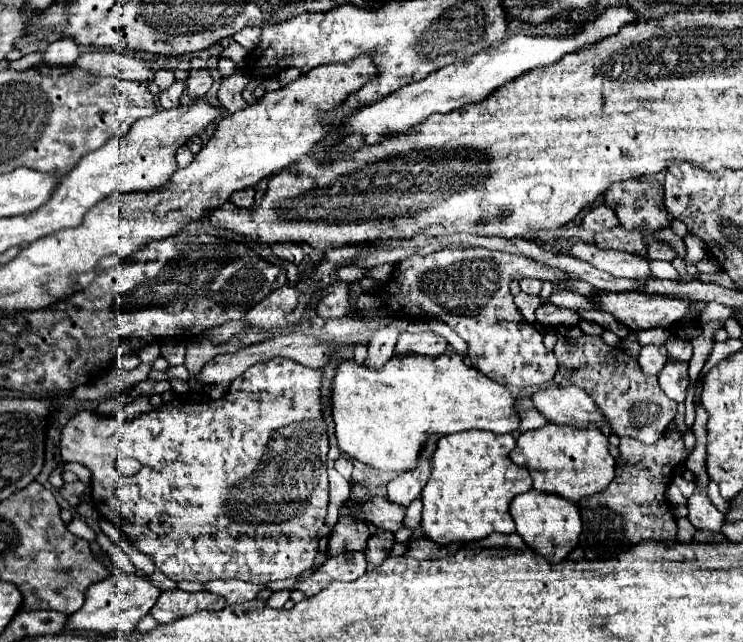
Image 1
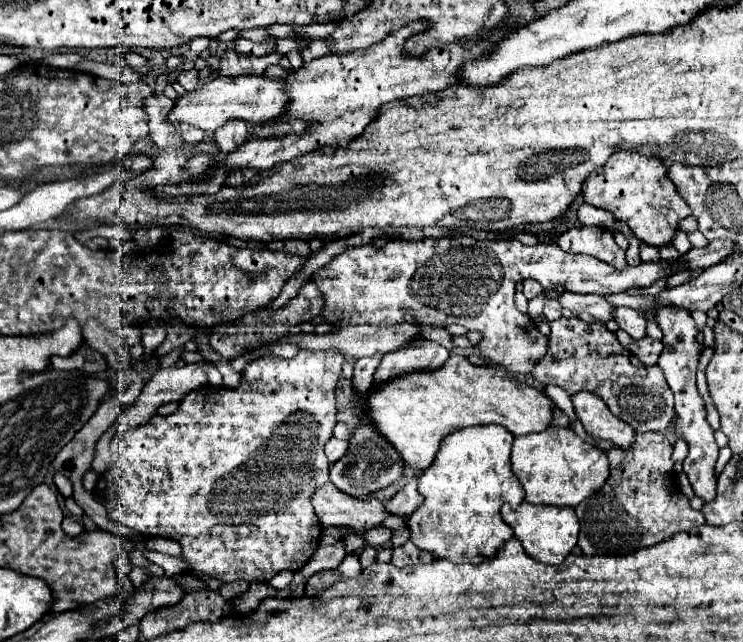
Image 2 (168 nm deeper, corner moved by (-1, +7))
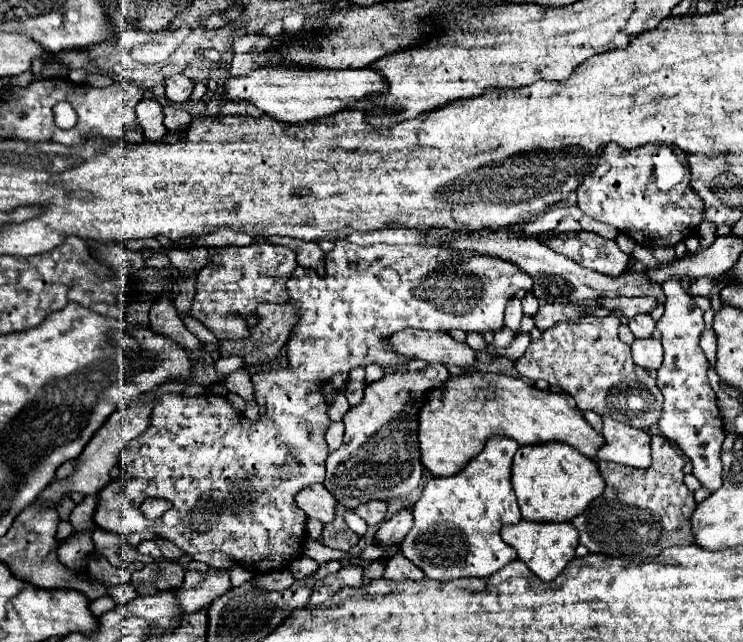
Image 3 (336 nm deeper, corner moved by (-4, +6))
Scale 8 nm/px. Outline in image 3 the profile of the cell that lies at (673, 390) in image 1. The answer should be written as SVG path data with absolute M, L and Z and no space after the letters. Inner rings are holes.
M670 277L662 283L666 293L664 315L656 323L662 331L662 347L664 347L664 363L658 369L656 385L664 395L662 415L658 421L660 435L666 437L670 443L676 443L682 453L692 461L694 477L702 483L702 487L716 491L722 485L722 465L720 465L720 451L726 437L722 417L718 413L716 395L708 383L706 371L708 361L702 353L698 339L704 331L702 309L694 305L694 299L682 289L678 277Z

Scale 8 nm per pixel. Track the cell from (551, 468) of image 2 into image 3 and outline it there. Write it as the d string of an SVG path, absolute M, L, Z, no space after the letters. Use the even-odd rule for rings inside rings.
M548 443L520 447L512 465L512 489L518 497L522 519L526 521L572 521L604 491L604 479L596 463L570 445Z

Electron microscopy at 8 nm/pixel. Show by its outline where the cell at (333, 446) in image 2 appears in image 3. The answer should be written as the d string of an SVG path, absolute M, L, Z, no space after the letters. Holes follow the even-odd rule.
M330 423L328 425L324 437L326 437L326 443L328 443L328 449L330 451L336 451L340 447L342 435L344 435L344 425L342 423Z

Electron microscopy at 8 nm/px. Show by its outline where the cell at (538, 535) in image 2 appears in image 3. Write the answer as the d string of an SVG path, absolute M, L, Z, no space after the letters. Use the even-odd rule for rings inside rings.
M522 519L518 525L506 525L502 529L502 539L512 545L518 559L542 581L554 581L574 559L578 547L576 529L572 529L572 523L532 523Z

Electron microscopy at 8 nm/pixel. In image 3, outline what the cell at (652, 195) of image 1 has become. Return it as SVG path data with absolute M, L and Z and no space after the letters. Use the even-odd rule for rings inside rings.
M608 145L598 159L592 173L584 177L576 189L578 207L592 219L600 223L614 225L620 233L626 233L642 247L674 247L676 243L690 237L702 223L704 203L690 187L688 155L676 145L642 145L640 149L618 149L618 145Z

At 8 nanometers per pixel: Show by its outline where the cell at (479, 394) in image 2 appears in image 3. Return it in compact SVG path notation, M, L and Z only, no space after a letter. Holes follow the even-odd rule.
M466 373L460 377L452 377L444 389L434 389L428 393L428 401L420 411L420 457L422 465L434 477L448 477L464 469L470 459L474 459L486 445L490 437L508 437L518 445L542 445L550 441L568 443L588 459L596 459L598 449L604 445L604 437L596 433L584 419L584 415L576 409L576 401L568 393L540 391L532 383L508 375L498 373Z

